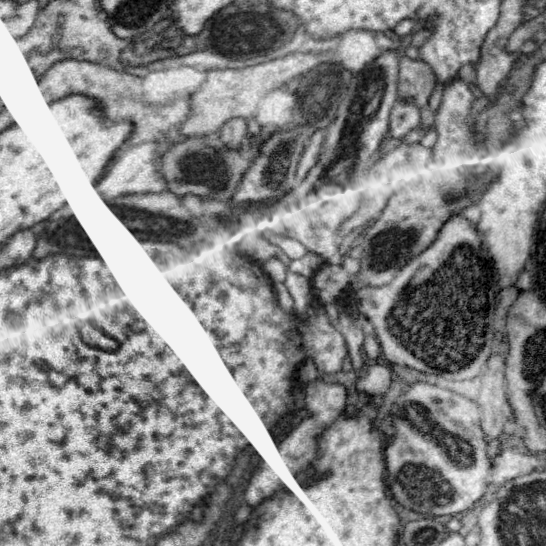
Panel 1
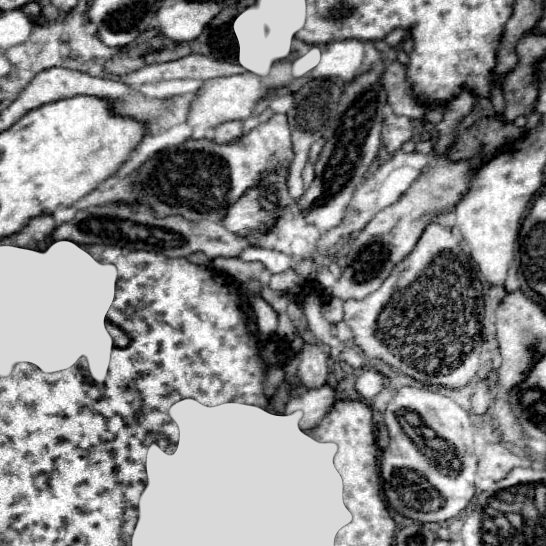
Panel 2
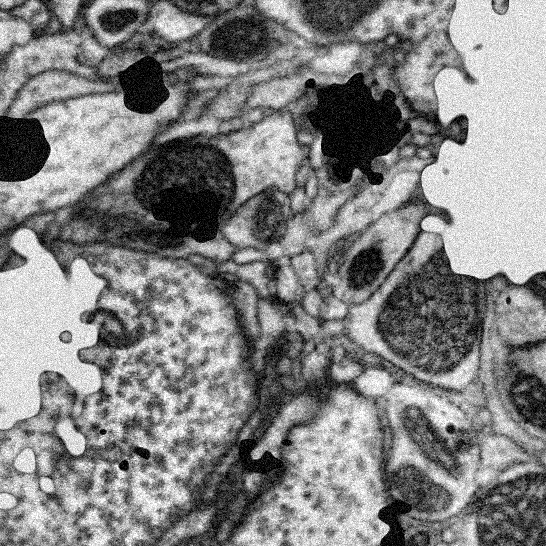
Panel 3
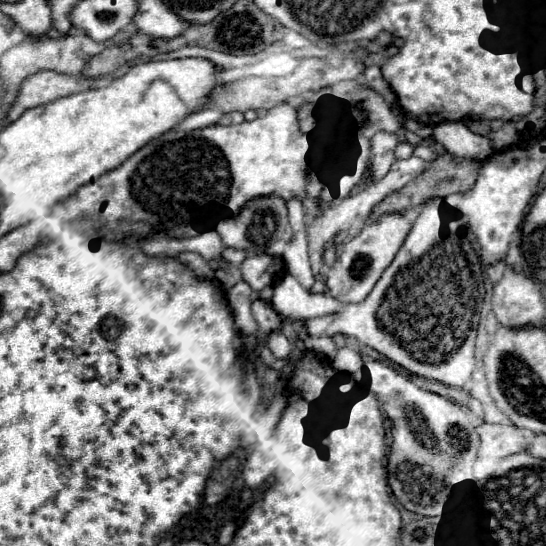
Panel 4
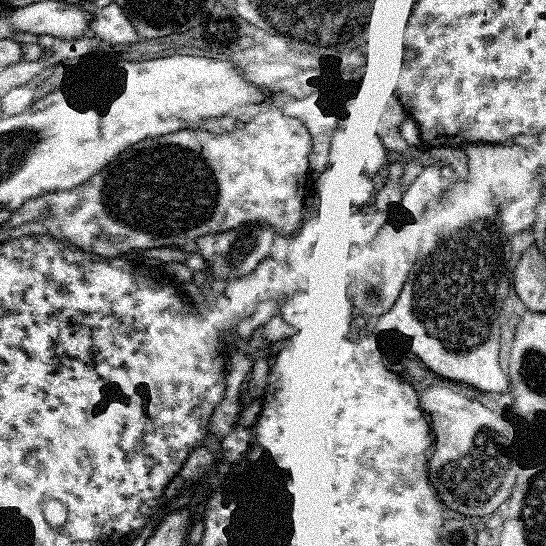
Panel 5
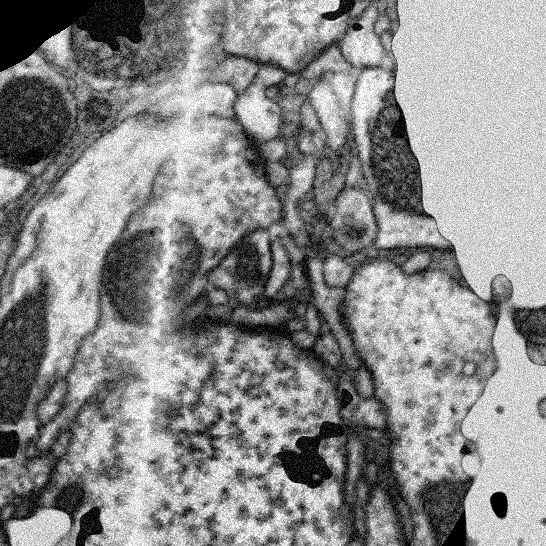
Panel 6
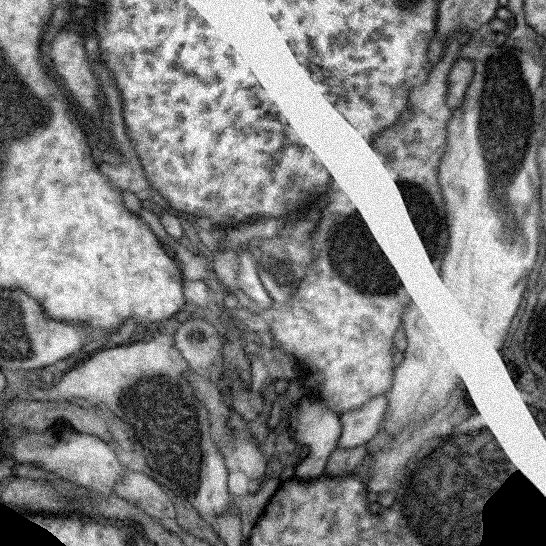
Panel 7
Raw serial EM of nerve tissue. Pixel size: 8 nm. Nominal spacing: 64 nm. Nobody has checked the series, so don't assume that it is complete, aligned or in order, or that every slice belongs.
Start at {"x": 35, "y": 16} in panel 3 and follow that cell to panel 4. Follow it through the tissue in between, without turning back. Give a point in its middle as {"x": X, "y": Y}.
{"x": 34, "y": 19}

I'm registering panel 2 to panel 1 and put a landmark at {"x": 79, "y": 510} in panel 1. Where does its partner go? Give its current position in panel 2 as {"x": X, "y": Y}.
{"x": 80, "y": 508}

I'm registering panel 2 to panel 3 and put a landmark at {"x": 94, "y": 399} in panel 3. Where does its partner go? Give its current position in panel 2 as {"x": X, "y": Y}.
{"x": 94, "y": 399}

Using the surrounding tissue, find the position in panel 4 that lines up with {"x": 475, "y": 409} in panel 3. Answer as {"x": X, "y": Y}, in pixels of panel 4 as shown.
{"x": 471, "y": 405}

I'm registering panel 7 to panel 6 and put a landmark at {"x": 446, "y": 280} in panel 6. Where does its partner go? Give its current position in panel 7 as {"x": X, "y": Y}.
{"x": 95, "y": 319}

